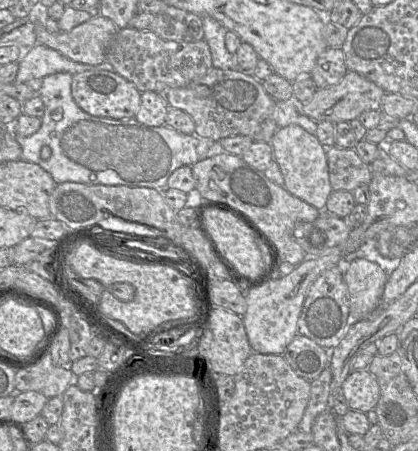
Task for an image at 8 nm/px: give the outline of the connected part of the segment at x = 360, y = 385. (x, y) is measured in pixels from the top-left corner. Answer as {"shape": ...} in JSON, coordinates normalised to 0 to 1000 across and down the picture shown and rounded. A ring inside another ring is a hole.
{"shape":[[[876,820],[840,825],[823,843],[816,871],[837,909],[880,916],[897,909],[909,858],[897,834]]]}

